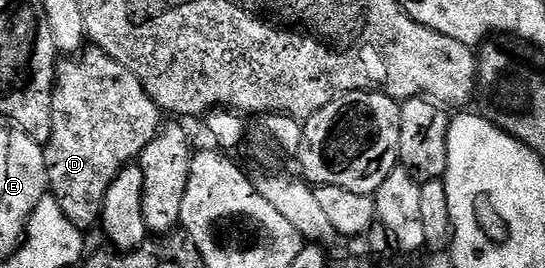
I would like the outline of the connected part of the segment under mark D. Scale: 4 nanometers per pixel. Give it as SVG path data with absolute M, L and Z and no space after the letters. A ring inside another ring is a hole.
M95 46L89 47L87 50L81 51L75 58L68 60L59 65L56 74L56 88L52 92L52 109L54 110L54 130L50 134L47 144L43 145L44 161L48 167L48 186L50 194L58 202L58 206L62 206L62 214L66 214L66 218L70 218L70 222L74 222L74 226L81 230L89 230L88 228L97 227L100 211L104 205L106 198L106 190L110 190L110 182L114 182L114 178L118 178L118 174L123 168L128 167L142 154L142 150L146 150L146 146L150 146L150 142L159 134L162 127L162 109L158 107L152 100L152 96L144 89L142 82L132 73L126 66L122 66L122 62L114 62L114 58L110 58L104 51Z

